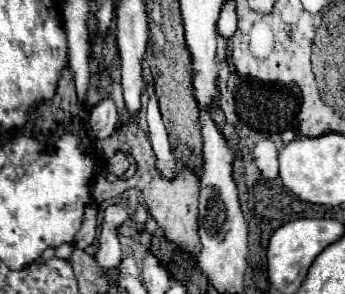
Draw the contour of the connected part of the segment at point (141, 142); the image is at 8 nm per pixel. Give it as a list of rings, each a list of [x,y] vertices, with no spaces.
[[[131,120],[127,126],[119,128],[113,136],[99,140],[97,142],[97,154],[99,156],[113,156],[117,150],[133,154],[137,158],[137,174],[129,180],[129,186],[139,188],[145,194],[145,204],[159,224],[159,228],[165,232],[163,238],[181,246],[189,254],[199,254],[201,252],[201,242],[197,234],[197,198],[199,198],[199,178],[189,170],[189,168],[179,168],[179,176],[175,180],[165,180],[159,170],[155,168],[155,154],[151,150],[149,138],[145,136],[143,130],[139,130],[137,120]]]

